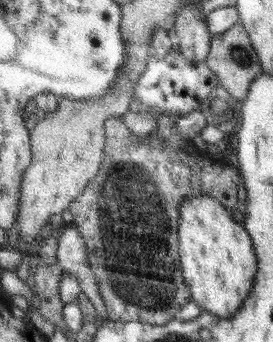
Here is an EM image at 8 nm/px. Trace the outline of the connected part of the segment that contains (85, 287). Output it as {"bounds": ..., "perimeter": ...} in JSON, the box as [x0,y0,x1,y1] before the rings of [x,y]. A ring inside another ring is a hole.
{"bounds":[57,225,107,321],"perimeter":[[[64,225],[61,229],[58,240],[57,255],[58,266],[62,272],[74,276],[81,285],[81,291],[94,305],[100,321],[106,321],[107,313],[104,300],[96,281],[96,276],[89,264],[88,248],[85,246],[82,234],[74,225]]]}

